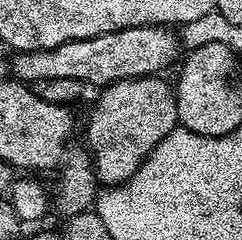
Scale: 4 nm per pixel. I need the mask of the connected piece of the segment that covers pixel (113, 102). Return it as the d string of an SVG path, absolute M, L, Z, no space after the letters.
M159 75L121 79L98 90L99 98L96 99L95 106L91 109L91 118L87 121L86 148L100 186L110 187L128 181L141 167L141 163L145 163L153 147L157 147L157 143L161 143L161 139L165 139L165 135L169 135L179 125L174 88L170 84L166 85L163 79Z

